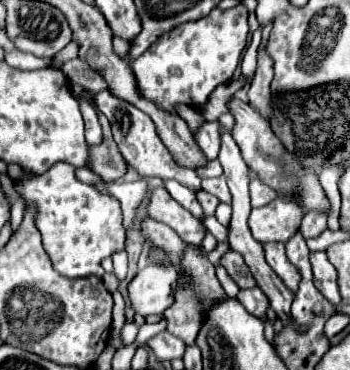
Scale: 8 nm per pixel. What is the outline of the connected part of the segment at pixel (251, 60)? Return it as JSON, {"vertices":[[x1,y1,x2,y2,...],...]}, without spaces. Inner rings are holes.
{"vertices":[[260,26,259,29,257,29,252,36,252,40,250,45,247,47,245,54,243,56,242,62,241,62,241,69,242,74,246,78,251,78,256,70,257,66,257,51,261,43,262,39,262,29,263,27]]}

